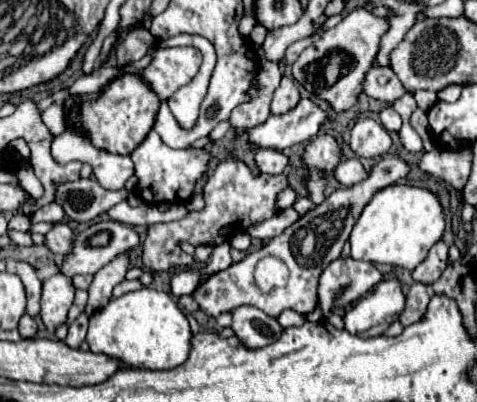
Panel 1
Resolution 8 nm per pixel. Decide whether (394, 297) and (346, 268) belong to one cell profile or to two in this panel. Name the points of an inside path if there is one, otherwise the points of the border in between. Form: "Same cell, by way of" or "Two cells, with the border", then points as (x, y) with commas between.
Two cells, with the border (346, 308), (362, 299), (373, 287), (376, 287), (384, 280), (386, 276)

